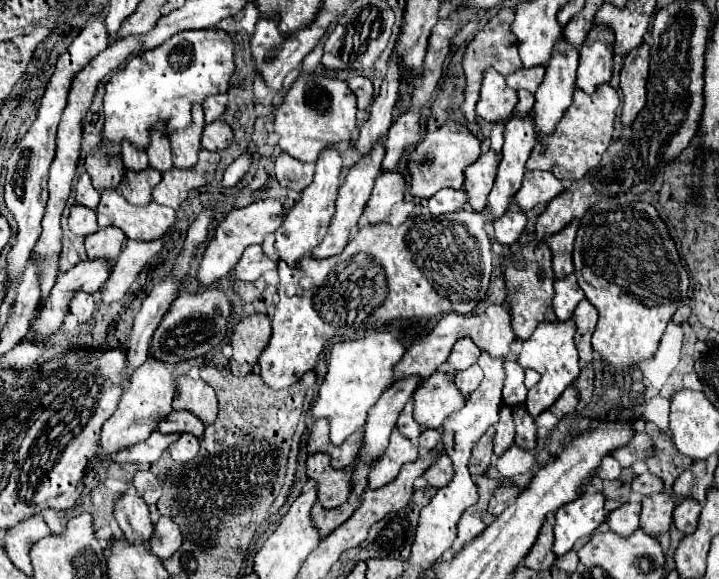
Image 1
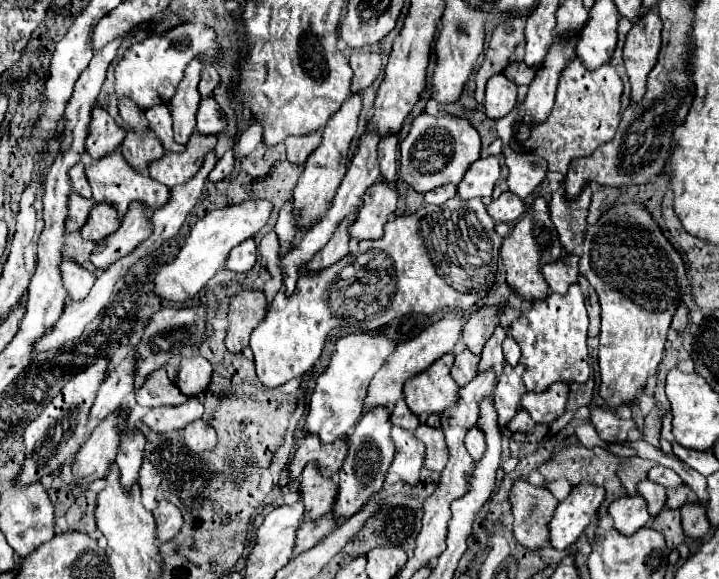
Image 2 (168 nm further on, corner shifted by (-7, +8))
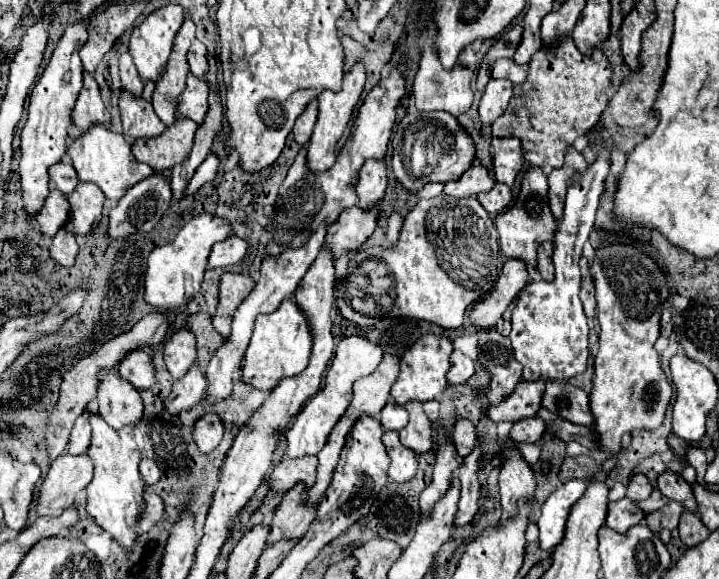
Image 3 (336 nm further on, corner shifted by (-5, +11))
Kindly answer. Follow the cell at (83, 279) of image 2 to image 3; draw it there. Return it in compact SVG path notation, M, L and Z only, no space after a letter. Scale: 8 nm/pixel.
M65 226L59 228L59 232L55 234L51 248L49 248L51 256L61 264L61 266L73 266L75 256L77 256L77 242L75 242L75 234L69 232Z

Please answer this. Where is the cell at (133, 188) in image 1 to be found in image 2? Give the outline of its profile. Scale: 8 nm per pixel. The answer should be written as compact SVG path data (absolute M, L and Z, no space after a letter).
M127 131L127 137L121 145L121 153L123 153L125 161L137 173L141 173L149 167L151 161L161 159L161 155L165 155L165 149L153 133L149 133L149 137L145 137L145 139L139 139L133 131Z

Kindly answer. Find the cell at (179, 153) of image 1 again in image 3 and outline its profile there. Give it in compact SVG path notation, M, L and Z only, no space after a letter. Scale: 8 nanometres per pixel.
M185 12L185 20L183 20L179 32L175 34L171 60L167 62L167 68L165 68L163 76L159 78L159 82L155 82L153 100L151 100L157 116L163 120L165 126L171 126L177 118L177 110L175 110L177 96L179 96L179 92L183 92L183 86L185 86L185 76L189 72L187 50L193 40L195 40L195 24L193 24L189 12Z

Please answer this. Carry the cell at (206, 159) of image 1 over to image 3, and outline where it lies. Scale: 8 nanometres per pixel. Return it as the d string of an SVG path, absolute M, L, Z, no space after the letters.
M177 118L163 134L145 140L133 140L131 152L135 160L149 164L155 172L169 172L175 164L183 162L193 146L197 124L187 118Z

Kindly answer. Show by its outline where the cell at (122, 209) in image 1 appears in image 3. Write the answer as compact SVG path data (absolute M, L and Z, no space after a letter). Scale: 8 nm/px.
M95 124L69 144L67 154L73 162L73 168L77 170L79 180L95 182L107 198L119 200L127 188L139 182L139 162L135 162L135 158L127 150L123 152L125 146L129 144L125 142L123 134L111 132L103 124Z

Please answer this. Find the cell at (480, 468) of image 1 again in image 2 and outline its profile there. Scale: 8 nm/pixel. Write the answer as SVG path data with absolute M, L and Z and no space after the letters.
M479 427L469 429L469 433L467 433L467 437L465 437L465 445L467 445L469 455L471 455L475 461L479 461L481 455L485 453L485 435L483 435L483 431L481 431Z

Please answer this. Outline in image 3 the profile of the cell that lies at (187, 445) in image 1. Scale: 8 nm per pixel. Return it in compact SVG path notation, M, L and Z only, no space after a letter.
M207 412L205 416L201 416L195 426L193 426L193 434L195 434L195 444L199 446L201 452L211 452L219 446L221 438L223 438L225 426L219 414L215 412Z

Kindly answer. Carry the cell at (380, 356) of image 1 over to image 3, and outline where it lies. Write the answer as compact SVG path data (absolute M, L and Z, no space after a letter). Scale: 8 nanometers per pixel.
M349 336L339 342L337 356L333 358L329 370L325 372L323 388L303 404L303 408L293 418L293 422L281 432L283 438L287 440L285 456L289 456L289 458L317 456L317 452L325 446L329 432L333 430L333 426L337 424L337 420L343 416L343 412L347 410L347 406L351 402L351 396L353 396L351 384L357 378L363 378L363 376L369 376L371 372L375 372L381 358L383 358L383 350L377 344L371 344L369 340L365 340L361 336Z

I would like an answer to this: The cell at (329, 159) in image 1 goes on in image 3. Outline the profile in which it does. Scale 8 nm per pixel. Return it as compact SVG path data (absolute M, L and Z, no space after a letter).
M359 60L343 78L343 86L339 92L327 90L319 94L319 116L313 128L313 136L309 140L309 168L313 172L323 172L327 168L331 168L335 164L335 152L337 152L337 140L341 138L341 134L347 128L347 122L351 118L351 112L355 108L355 104L361 98L363 92L363 84L365 84L365 66L363 60Z

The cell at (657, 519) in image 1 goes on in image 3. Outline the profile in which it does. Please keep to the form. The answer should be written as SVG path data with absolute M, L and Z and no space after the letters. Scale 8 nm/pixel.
M633 474L631 476L631 482L627 486L627 498L629 500L635 500L635 502L645 500L645 498L649 498L651 492L653 492L653 486L645 474Z

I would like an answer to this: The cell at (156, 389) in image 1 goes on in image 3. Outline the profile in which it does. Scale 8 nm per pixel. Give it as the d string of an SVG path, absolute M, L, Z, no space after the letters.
M61 454L49 468L47 478L39 486L37 514L39 516L59 516L65 508L73 504L73 494L83 490L93 476L93 464L87 454L69 456Z

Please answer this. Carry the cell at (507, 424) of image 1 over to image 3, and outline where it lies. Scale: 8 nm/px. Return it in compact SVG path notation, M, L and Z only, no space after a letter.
M495 328L479 330L477 338L481 342L477 362L491 376L491 384L487 386L485 396L491 404L499 404L513 392L515 384L521 380L523 366L511 352L511 340L507 336L501 336Z

